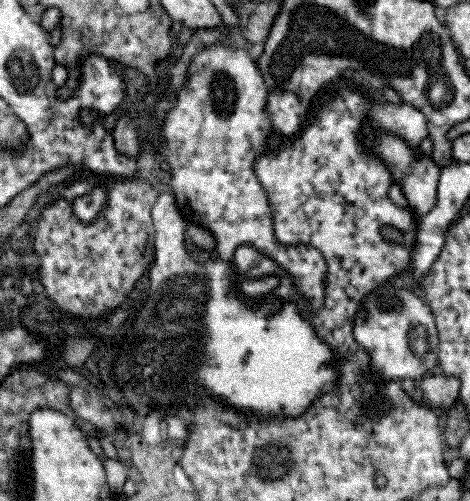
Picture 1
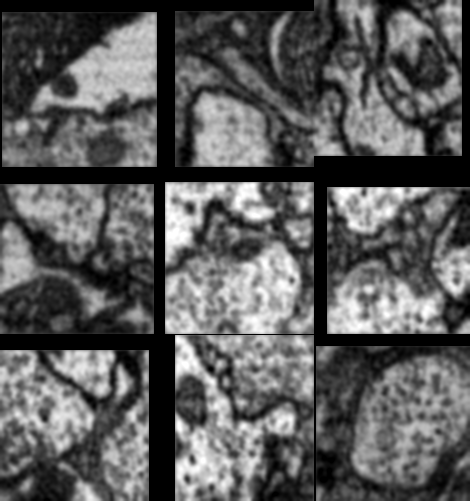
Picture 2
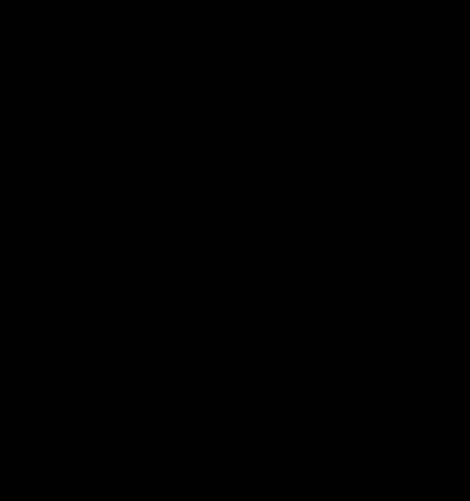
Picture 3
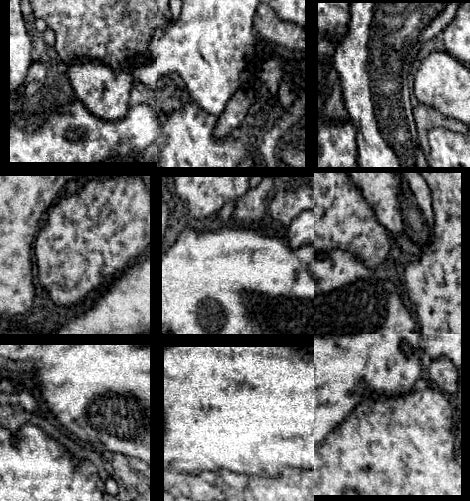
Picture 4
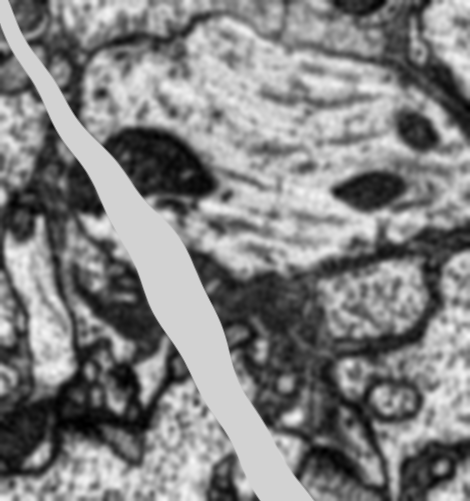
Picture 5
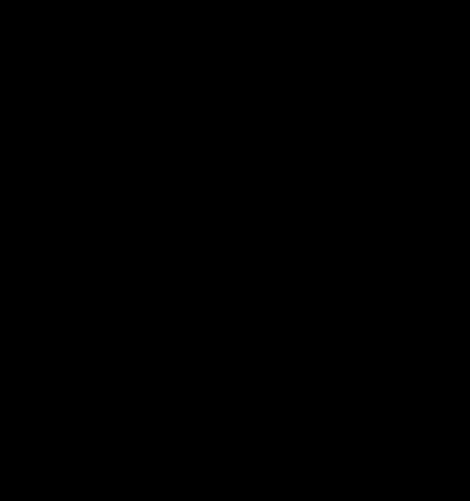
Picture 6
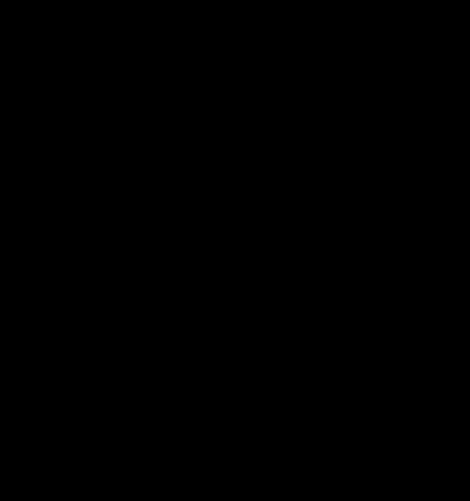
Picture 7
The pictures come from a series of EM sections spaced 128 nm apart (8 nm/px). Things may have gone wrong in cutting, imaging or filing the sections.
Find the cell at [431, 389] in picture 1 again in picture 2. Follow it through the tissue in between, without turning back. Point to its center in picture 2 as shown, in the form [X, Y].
[301, 231]

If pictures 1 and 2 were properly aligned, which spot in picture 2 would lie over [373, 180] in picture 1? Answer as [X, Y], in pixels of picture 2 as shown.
[52, 362]

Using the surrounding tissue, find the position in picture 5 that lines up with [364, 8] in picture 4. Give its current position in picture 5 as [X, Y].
[52, 451]

